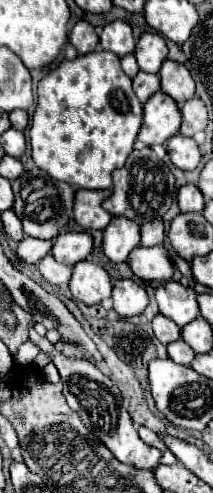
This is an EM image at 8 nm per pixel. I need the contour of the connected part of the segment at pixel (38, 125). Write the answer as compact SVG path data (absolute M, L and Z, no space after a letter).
M97 50L75 60L63 60L53 72L49 72L37 86L37 108L31 120L31 156L35 164L61 182L69 182L73 188L105 190L111 188L111 172L121 168L127 156L133 152L133 142L141 128L143 104L133 92L131 78L121 70L119 56L113 52Z

